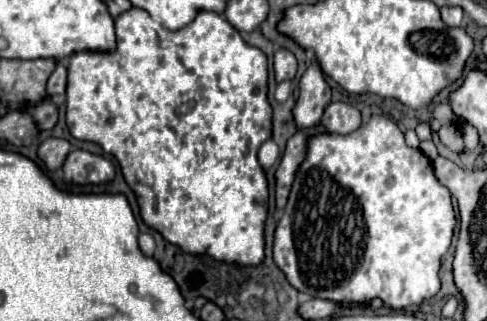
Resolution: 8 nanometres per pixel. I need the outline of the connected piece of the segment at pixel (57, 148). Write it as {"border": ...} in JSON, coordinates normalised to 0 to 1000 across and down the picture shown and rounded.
{"border":[[[97,430],[92,442],[84,442],[80,455],[80,492],[92,505],[92,517],[101,530],[117,530],[129,517],[138,480],[146,467],[146,449],[129,430]]]}

